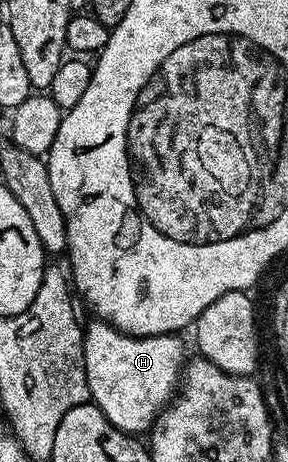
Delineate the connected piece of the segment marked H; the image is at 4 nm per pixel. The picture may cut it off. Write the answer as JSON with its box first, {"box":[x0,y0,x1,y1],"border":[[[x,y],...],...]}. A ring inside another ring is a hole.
{"box":[83,319,187,434],"border":[[[93,319],[83,329],[85,335],[85,370],[87,371],[87,387],[92,404],[103,411],[107,420],[124,433],[144,434],[152,429],[153,421],[161,414],[161,410],[173,400],[181,384],[181,374],[187,364],[185,345],[175,333],[151,335],[150,337],[133,337],[116,329],[108,321]]]}

